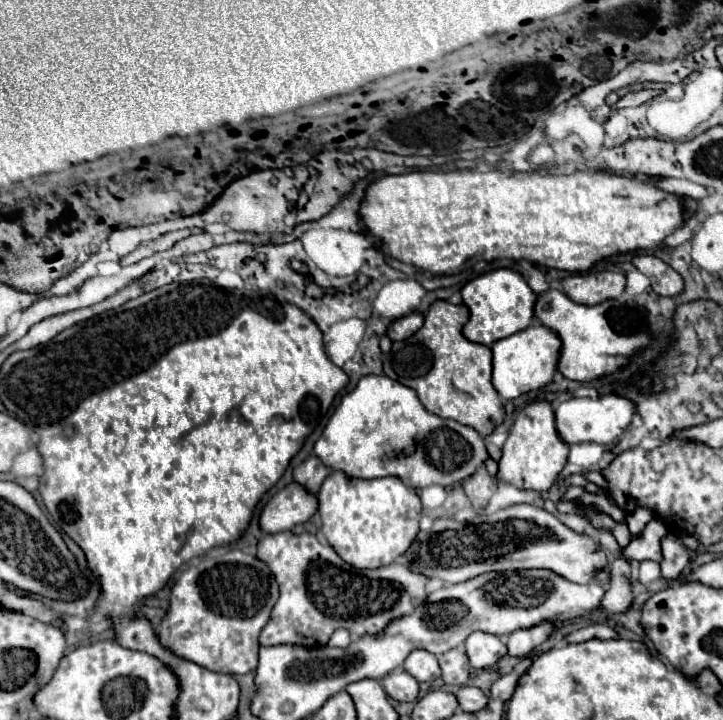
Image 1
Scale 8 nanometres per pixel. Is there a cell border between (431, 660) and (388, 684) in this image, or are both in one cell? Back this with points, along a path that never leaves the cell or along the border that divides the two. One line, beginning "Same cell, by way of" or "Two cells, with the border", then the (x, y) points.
Two cells, with the border (402, 667), (405, 668), (405, 671), (407, 671), (407, 673), (410, 673), (415, 679), (417, 679), (417, 681), (422, 686)

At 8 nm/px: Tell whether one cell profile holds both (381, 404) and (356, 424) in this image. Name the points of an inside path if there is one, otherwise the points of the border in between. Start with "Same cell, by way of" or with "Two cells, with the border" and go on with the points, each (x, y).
Same cell, by way of (359, 404)

